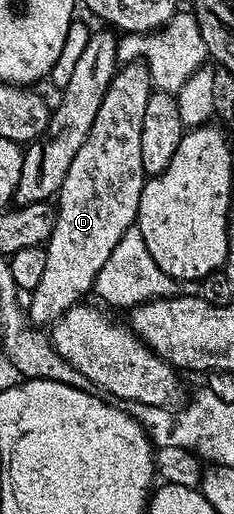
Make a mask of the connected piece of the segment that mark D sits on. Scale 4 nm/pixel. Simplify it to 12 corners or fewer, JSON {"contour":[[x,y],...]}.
{"contour":[[115,72],[56,198],[28,321],[94,288],[135,228],[152,82]]}

